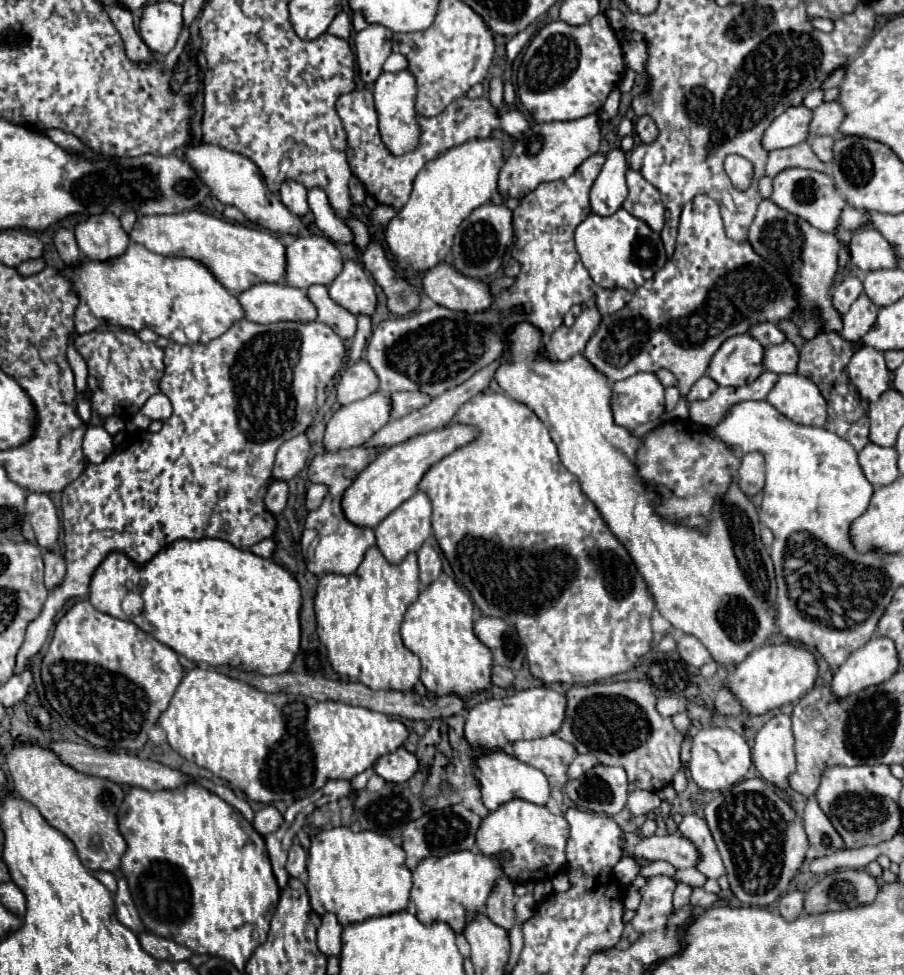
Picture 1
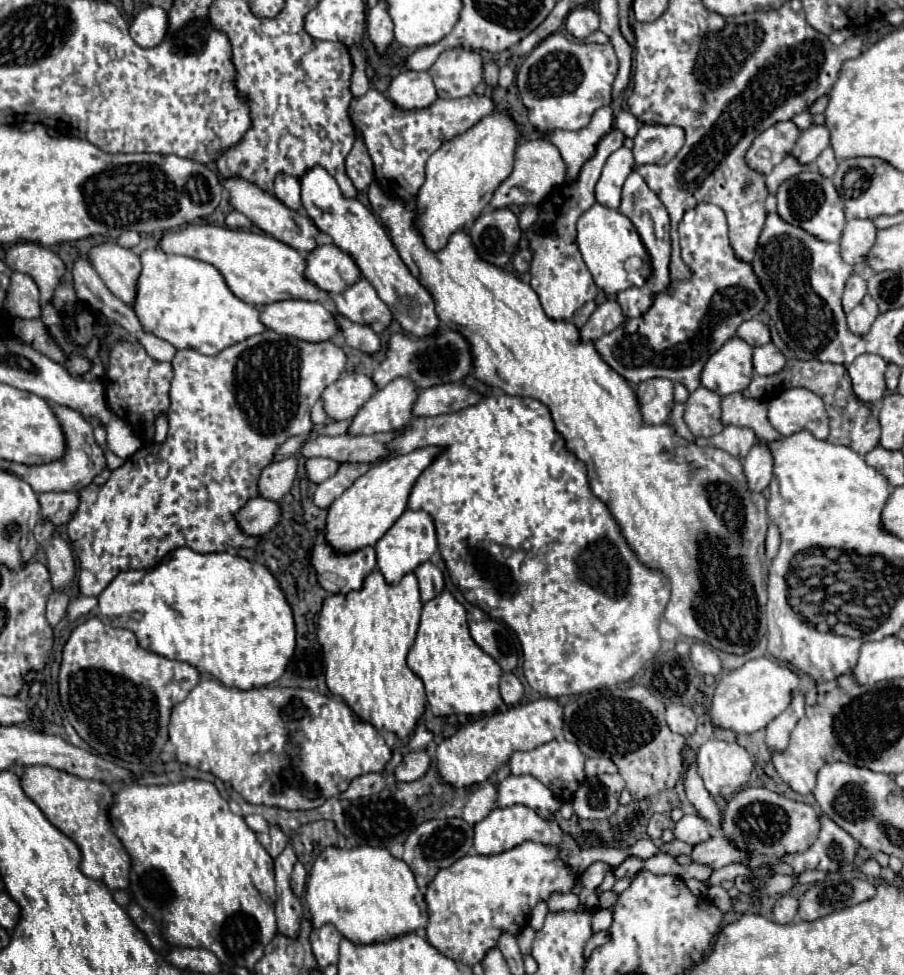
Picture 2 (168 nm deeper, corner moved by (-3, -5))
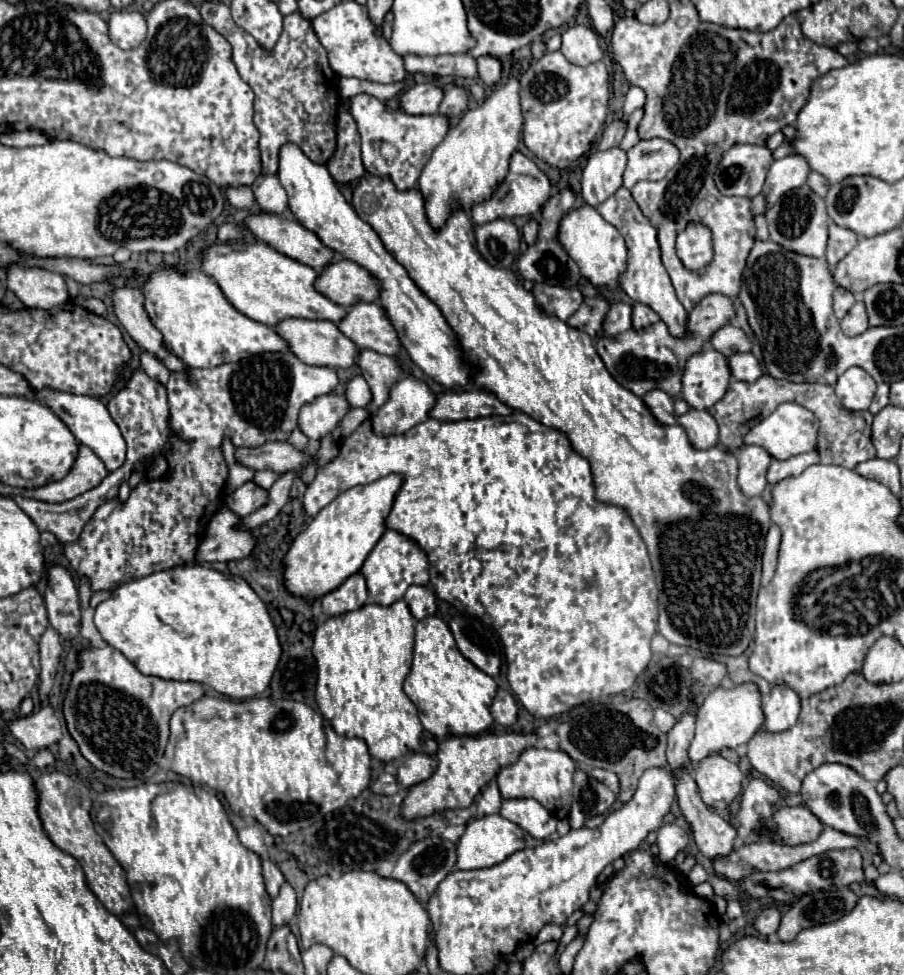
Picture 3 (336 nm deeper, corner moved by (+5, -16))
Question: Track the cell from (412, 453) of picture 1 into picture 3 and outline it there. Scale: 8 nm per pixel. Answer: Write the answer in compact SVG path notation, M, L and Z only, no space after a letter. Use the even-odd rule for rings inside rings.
M386 476L374 484L350 488L324 506L310 526L294 538L286 552L286 560L282 560L286 590L312 604L356 574L386 530L386 516L390 514L400 484L402 476Z

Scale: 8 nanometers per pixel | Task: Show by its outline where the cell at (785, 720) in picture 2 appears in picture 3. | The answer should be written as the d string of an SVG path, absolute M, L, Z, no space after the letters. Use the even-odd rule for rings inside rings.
M776 684L770 694L762 696L762 709L764 730L782 732L796 724L800 714L800 698L790 686Z

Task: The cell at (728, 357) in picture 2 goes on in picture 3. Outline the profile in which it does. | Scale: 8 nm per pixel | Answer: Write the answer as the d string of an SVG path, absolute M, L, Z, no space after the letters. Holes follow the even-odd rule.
M712 348L698 352L684 366L682 398L696 410L708 410L724 396L728 382L730 370L726 356Z

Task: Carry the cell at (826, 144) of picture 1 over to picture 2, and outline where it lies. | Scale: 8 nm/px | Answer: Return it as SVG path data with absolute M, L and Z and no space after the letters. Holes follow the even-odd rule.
M826 147L826 149L824 149L820 155L818 155L816 165L818 165L818 169L820 169L820 173L822 173L824 177L832 177L832 175L836 173L838 161L836 161L836 157L834 157L832 147Z

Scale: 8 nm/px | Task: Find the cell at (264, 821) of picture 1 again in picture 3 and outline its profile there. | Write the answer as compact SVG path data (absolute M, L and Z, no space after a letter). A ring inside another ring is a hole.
M262 860L262 872L264 872L264 882L266 882L266 892L270 894L270 898L278 896L278 890L284 884L282 872L270 860Z

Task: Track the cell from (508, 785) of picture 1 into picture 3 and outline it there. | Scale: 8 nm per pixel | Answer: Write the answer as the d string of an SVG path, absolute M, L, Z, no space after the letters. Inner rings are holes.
M504 800L500 814L536 840L546 840L556 832L556 818L536 800Z

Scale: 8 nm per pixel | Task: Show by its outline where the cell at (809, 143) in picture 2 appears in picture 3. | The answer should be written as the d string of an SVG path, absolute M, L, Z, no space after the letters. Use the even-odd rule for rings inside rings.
M790 154L782 160L776 160L770 166L766 184L762 186L762 194L766 198L766 208L770 208L770 204L774 204L774 200L784 196L788 190L794 190L794 188L800 188L802 184L806 184L808 174L810 174L808 162L798 154Z

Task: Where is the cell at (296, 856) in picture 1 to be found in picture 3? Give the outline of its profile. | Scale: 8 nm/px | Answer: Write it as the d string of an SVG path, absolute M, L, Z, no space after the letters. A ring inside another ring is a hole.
M284 884L280 888L278 898L272 902L272 924L274 926L284 926L290 922L290 918L296 914L298 900L290 884Z

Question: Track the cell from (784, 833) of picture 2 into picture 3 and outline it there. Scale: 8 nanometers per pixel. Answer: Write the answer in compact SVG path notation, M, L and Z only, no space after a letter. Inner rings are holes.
M784 806L774 812L774 822L774 832L764 830L764 834L770 834L774 840L792 846L814 842L822 832L822 822L806 806Z

